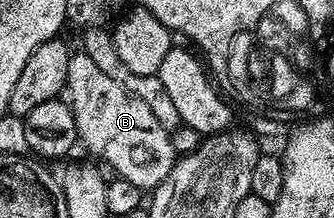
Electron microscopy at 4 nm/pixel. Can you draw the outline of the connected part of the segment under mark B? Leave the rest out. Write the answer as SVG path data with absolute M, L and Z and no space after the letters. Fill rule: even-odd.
M71 52L64 93L69 100L72 115L76 119L79 142L83 146L86 144L98 159L110 164L117 176L128 179L128 183L136 183L136 187L140 187L143 191L152 191L170 174L176 160L170 142L170 133L162 126L160 119L152 115L148 103L140 103L140 99L136 99L124 86L116 83L116 79L104 75L104 71L100 71L100 67L92 63L87 53Z

